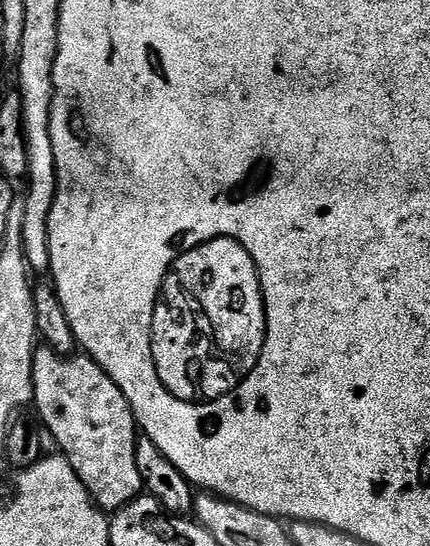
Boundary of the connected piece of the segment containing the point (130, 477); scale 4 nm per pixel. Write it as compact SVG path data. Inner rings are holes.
M48 348L34 353L32 405L37 406L40 425L47 434L49 429L61 449L58 451L75 468L95 505L106 512L116 512L143 490L135 464L139 427L119 384L95 360L77 357L56 354Z

